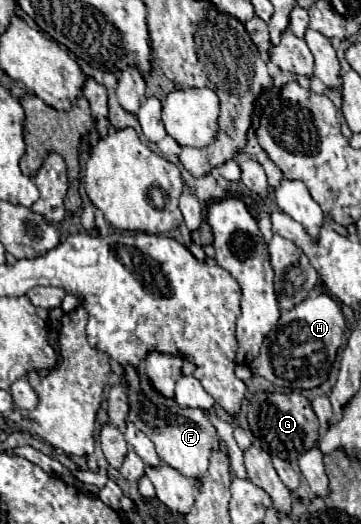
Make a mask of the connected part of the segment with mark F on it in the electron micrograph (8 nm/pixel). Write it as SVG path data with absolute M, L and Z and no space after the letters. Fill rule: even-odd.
M128 367L124 371L124 385L128 389L128 399L132 403L132 409L128 413L128 421L132 421L156 447L156 453L160 459L180 471L186 477L202 479L208 471L210 455L220 447L220 437L204 411L200 409L182 409L174 399L162 397L142 373Z

